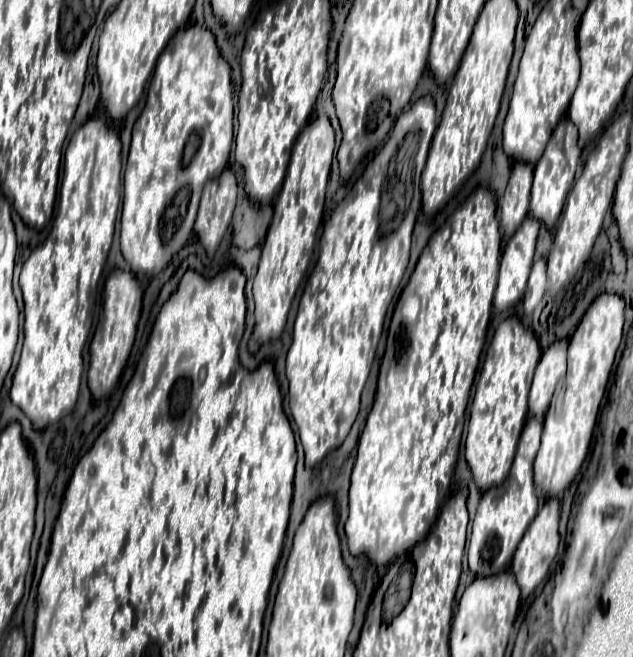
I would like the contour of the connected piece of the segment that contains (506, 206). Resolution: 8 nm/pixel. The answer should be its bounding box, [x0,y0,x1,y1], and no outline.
[499,161,533,237]

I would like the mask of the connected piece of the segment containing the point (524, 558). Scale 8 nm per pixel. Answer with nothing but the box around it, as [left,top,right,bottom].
[511,497,561,599]

